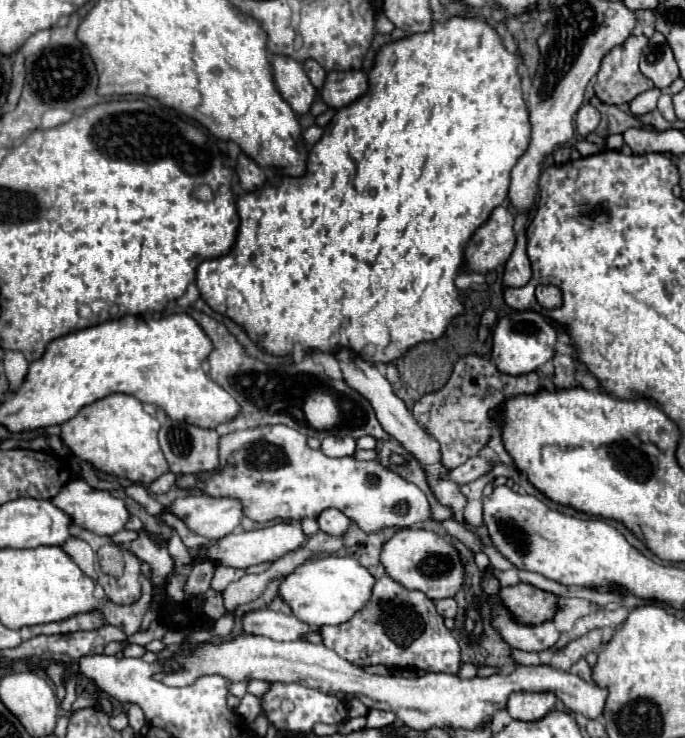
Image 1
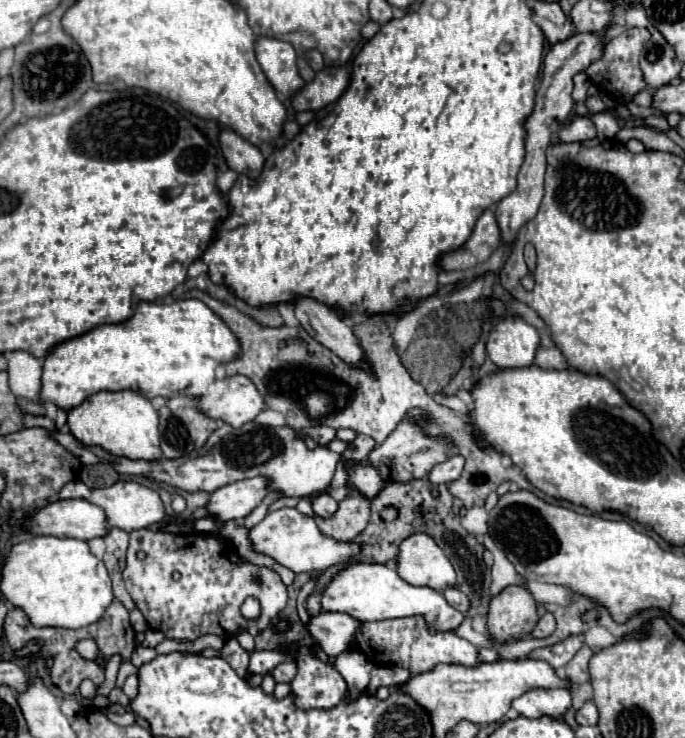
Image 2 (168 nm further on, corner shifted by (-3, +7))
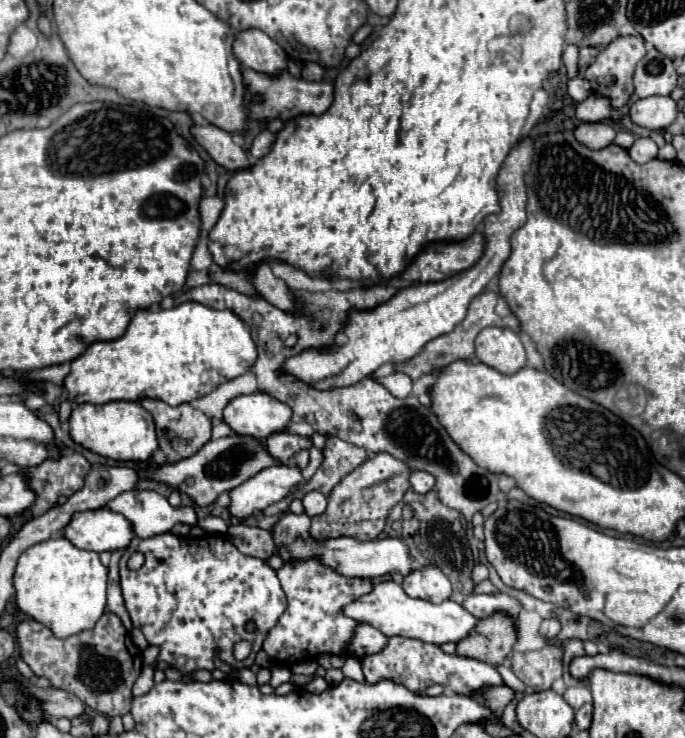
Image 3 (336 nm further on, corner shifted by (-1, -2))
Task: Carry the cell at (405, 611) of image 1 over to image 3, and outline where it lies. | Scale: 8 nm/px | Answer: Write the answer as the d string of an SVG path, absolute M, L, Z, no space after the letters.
M393 636L389 644L385 646L385 650L381 650L379 654L367 656L365 662L361 662L361 666L363 666L363 674L367 682L379 682L383 678L389 678L415 692L421 692L433 684L443 684L447 686L449 692L463 694L463 696L479 696L481 690L487 686L503 686L503 678L497 672L497 668L487 662L445 654L435 644L425 644L419 640L401 638L401 636Z

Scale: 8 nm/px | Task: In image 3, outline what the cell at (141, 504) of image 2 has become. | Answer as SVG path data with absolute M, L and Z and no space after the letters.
M131 490L111 500L109 510L123 514L139 538L171 532L175 524L197 526L195 506L171 506L169 500L153 490Z

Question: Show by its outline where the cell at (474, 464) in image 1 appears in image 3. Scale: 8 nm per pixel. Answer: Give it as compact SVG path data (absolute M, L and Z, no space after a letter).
M419 470L411 472L411 480L409 482L411 482L411 490L417 492L417 494L427 494L429 490L435 488L435 478L431 474L419 472Z

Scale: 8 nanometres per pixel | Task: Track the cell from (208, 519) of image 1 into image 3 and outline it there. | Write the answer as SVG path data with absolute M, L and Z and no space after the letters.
M277 464L263 468L253 478L231 490L229 512L235 518L243 520L251 516L255 510L261 512L269 504L279 502L291 492L291 488L295 488L301 482L301 468L295 464Z

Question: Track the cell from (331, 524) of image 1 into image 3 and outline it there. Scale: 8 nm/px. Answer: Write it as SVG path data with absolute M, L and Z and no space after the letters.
M307 492L303 496L303 506L305 506L305 512L307 516L319 516L325 512L327 508L327 498L321 494L321 492Z

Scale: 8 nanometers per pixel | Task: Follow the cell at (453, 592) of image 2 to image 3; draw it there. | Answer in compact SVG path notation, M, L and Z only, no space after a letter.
M503 592L501 594L473 594L463 602L463 606L479 620L493 616L495 612L503 612L517 622L519 612L521 612L521 602Z

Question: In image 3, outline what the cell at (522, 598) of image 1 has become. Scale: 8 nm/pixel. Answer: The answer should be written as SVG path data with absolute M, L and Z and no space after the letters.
M497 612L485 620L481 620L467 638L457 642L457 656L475 658L487 664L501 664L513 650L517 642L517 624Z

